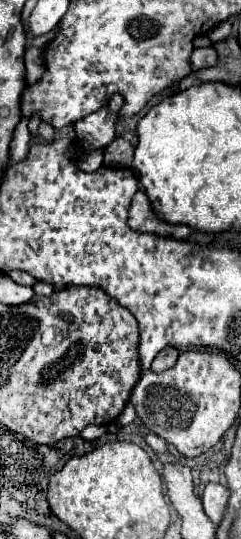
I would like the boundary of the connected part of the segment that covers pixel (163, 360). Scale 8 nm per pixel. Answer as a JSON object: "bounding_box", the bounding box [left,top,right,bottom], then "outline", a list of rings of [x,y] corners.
{"bounding_box":[150,347,178,373],"outline":[[[164,347],[164,349],[154,357],[150,369],[156,371],[156,373],[166,371],[166,369],[170,369],[170,367],[176,363],[176,359],[178,359],[178,351],[176,351],[174,347]]]}

